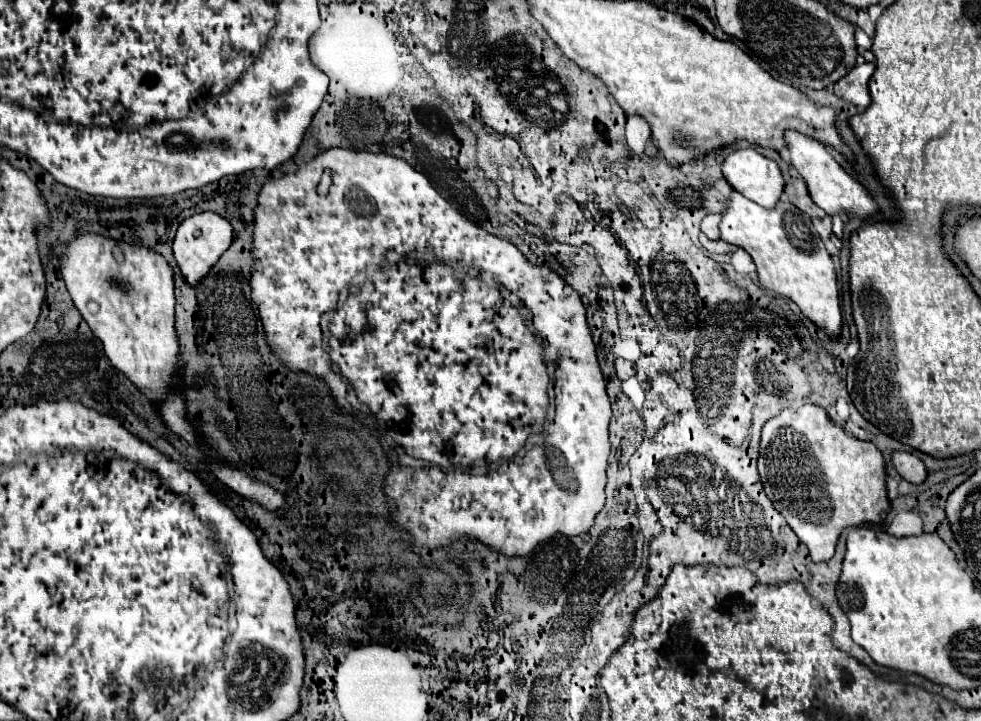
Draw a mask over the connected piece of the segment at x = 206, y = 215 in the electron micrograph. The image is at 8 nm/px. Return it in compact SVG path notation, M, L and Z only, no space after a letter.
M203 212L203 214L193 214L191 218L187 218L179 226L175 242L173 242L173 254L185 282L189 286L197 286L215 266L219 256L229 248L231 240L233 240L231 224L227 224L227 220L223 220L221 216L215 216L213 212Z

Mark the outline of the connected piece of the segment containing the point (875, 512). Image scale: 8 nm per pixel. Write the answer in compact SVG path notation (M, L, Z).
M805 404L797 410L785 408L763 426L759 474L767 496L789 522L793 532L807 544L813 562L825 562L835 554L837 540L845 528L859 524L883 524L891 508L887 498L887 464L883 454L871 442L849 440L847 432L835 426L823 408L813 404Z

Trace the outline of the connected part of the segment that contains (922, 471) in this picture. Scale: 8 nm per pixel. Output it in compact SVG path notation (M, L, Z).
M895 452L893 454L893 464L895 464L897 472L911 484L923 484L927 474L929 474L925 464L909 452Z

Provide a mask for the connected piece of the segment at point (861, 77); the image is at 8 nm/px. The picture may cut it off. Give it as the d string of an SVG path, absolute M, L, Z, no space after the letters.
M871 62L857 64L847 76L843 76L835 84L835 94L839 98L843 98L845 102L855 104L859 110L865 110L871 104L869 78L873 76L873 70L875 70L875 64L871 64Z

